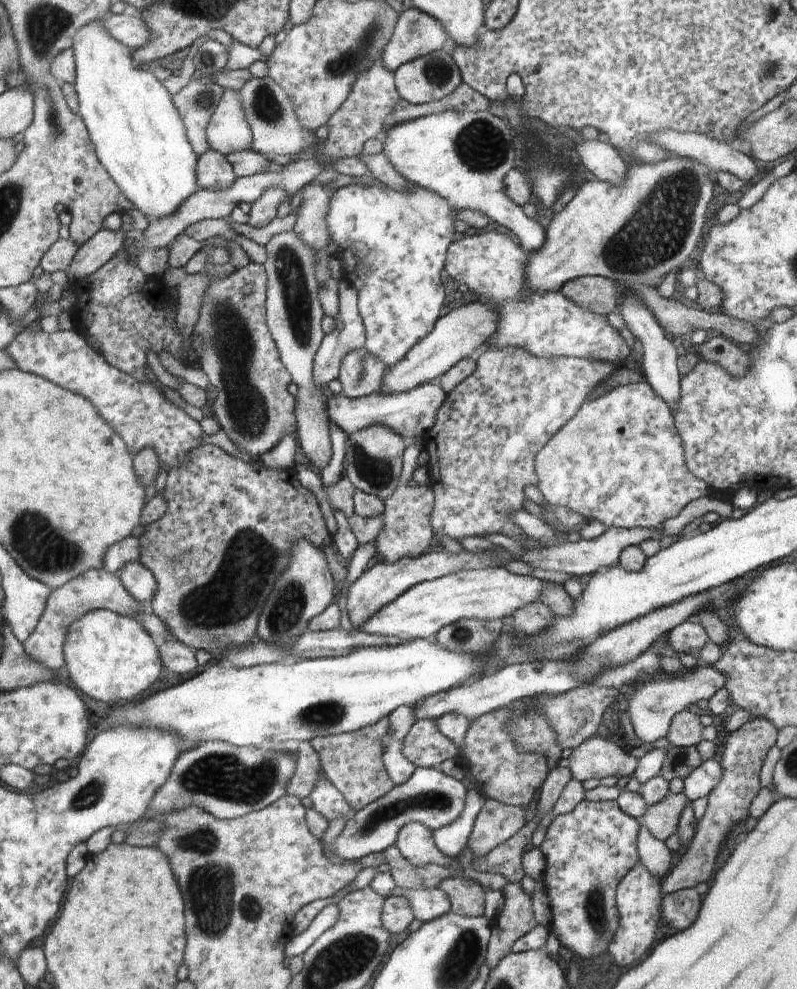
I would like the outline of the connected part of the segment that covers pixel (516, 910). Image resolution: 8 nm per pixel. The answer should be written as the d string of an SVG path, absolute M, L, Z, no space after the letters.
M505 887L504 909L502 914L492 923L492 937L489 939L489 954L486 958L488 968L499 966L502 958L511 953L512 944L536 927L532 914L530 898L522 888Z

